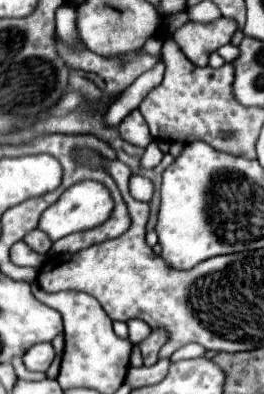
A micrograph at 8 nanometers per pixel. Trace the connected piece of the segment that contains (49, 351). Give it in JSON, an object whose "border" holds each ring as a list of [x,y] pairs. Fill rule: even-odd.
{"border":[[[43,342],[43,344],[35,344],[33,348],[27,350],[27,354],[23,356],[23,364],[25,364],[27,370],[47,372],[49,364],[53,362],[53,358],[55,358],[53,346],[49,342]]]}

